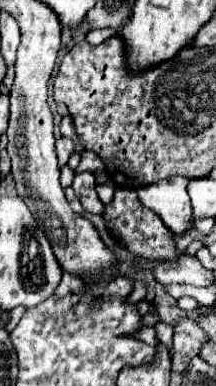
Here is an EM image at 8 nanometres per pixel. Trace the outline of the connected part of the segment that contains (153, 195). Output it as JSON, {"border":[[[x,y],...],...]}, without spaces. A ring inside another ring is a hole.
{"border":[[[171,177],[137,189],[139,201],[153,209],[173,233],[183,233],[191,221],[191,199],[187,193],[189,177]]]}

